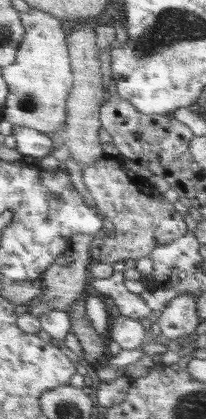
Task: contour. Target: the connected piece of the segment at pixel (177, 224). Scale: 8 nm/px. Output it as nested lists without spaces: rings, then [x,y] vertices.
[[[102,156],[94,166],[83,168],[82,180],[96,202],[97,212],[105,219],[110,220],[114,225],[114,235],[110,237],[107,236],[104,239],[95,238],[90,243],[89,254],[93,262],[100,261],[112,264],[118,262],[118,260],[125,261],[129,258],[137,261],[143,256],[150,257],[151,252],[156,246],[178,241],[179,238],[182,238],[186,234],[186,222],[184,222],[182,216],[172,208],[172,204],[164,200],[161,194],[154,192],[154,196],[152,196],[152,192],[150,192],[150,194],[142,192],[142,190],[136,186],[136,182],[128,176],[128,172],[126,172],[124,166],[125,164],[122,164],[122,161],[118,162],[118,160],[114,160],[114,156]]]

